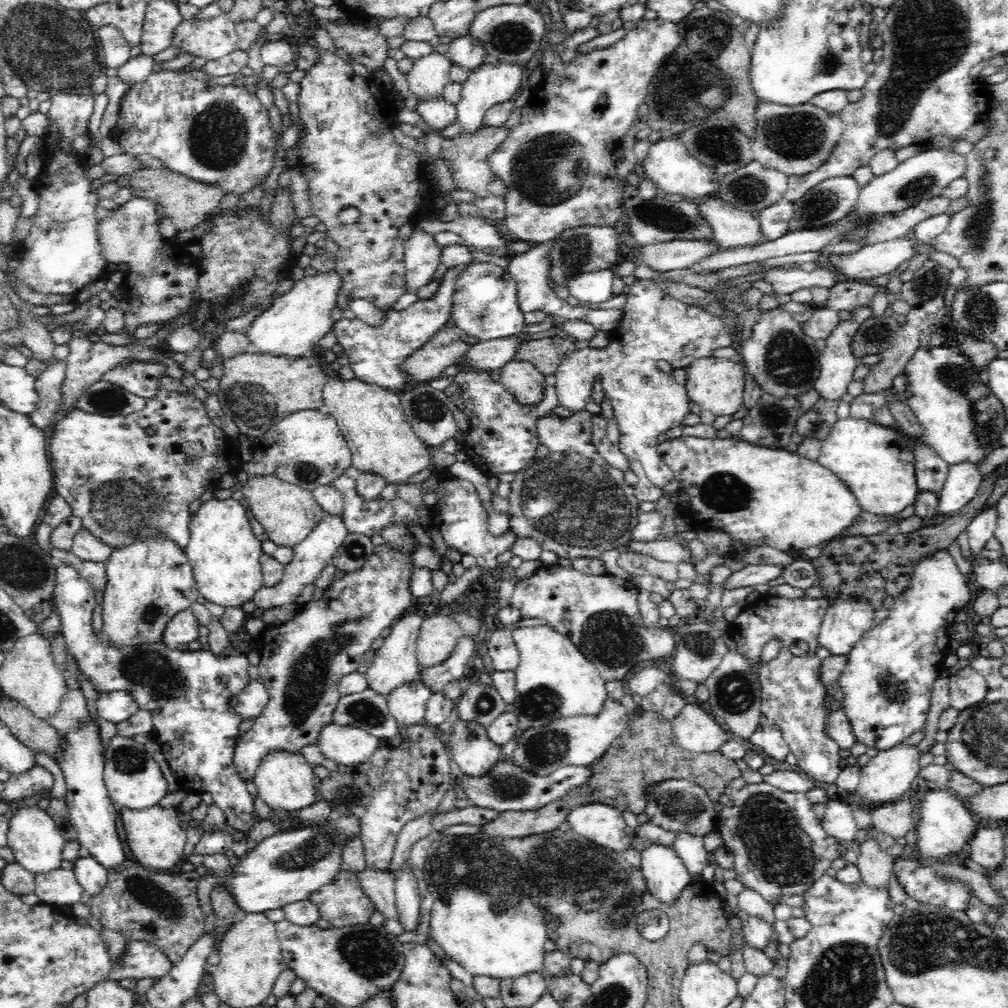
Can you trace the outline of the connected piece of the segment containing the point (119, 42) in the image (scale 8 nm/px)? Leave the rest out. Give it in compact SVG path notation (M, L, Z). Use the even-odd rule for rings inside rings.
M112 24L101 26L97 32L99 51L104 69L117 68L117 70L131 57L132 49L124 39L122 31Z

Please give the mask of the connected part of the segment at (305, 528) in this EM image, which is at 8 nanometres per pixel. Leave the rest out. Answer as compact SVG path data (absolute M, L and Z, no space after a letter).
M273 475L249 476L241 491L254 518L262 524L267 537L276 545L293 548L310 534L325 512L313 497L313 491L283 482Z

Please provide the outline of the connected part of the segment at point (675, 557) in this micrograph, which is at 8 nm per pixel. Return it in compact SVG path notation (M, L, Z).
M676 538L656 539L652 542L636 542L631 539L624 550L644 553L662 562L692 562L692 552L689 547L682 546Z

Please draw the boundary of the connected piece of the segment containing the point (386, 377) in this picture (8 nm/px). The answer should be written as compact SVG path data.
M461 265L448 269L439 284L436 294L432 298L417 301L403 310L379 309L382 314L382 323L368 325L358 318L341 318L335 322L335 333L338 344L344 349L349 358L349 364L355 377L362 382L375 384L389 391L398 392L408 389L414 382L406 371L402 371L404 360L410 357L417 349L427 344L432 336L451 319L447 309L452 307L454 285L458 276L468 265Z

